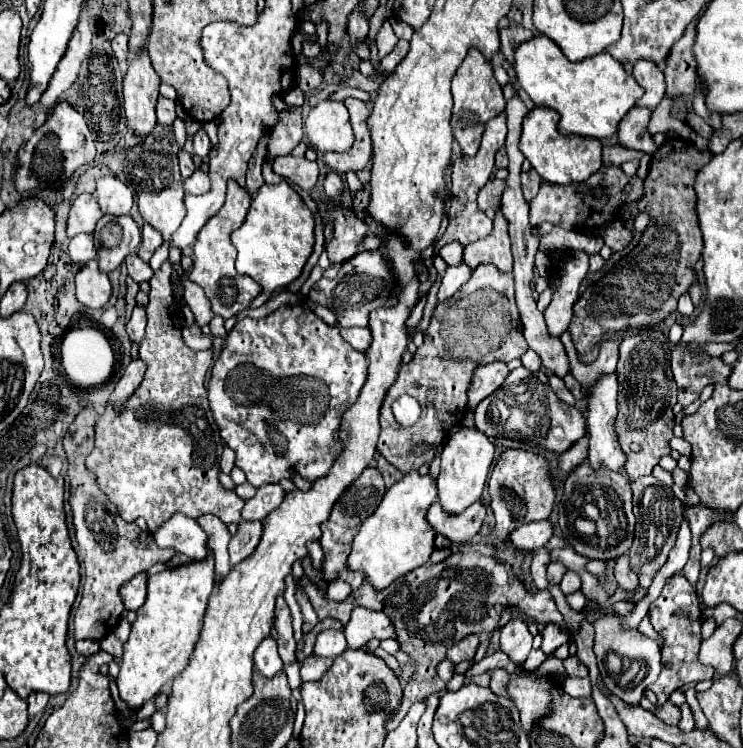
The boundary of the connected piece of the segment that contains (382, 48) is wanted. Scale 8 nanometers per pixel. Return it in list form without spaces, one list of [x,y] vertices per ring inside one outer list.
[[[385,22],[383,26],[381,26],[381,30],[379,30],[379,34],[377,34],[377,46],[379,46],[379,58],[383,58],[383,56],[387,56],[395,46],[397,46],[397,42],[399,42],[399,38],[395,36],[395,32],[393,32],[393,28],[391,28],[391,24],[389,22]]]

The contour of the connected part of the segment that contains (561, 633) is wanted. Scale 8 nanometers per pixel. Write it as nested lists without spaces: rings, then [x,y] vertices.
[[[547,624],[545,630],[543,630],[543,644],[541,644],[541,650],[545,654],[553,654],[555,648],[559,648],[561,644],[569,642],[569,632],[565,628],[561,628],[559,624]]]

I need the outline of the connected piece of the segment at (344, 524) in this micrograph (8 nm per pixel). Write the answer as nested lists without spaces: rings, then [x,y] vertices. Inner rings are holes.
[[[367,468],[365,472],[361,472],[361,476],[357,480],[353,480],[353,484],[349,484],[349,488],[345,488],[345,492],[337,498],[337,504],[333,504],[329,520],[325,524],[321,524],[321,530],[323,530],[321,546],[323,546],[323,552],[325,552],[321,574],[323,574],[325,582],[345,580],[351,588],[359,588],[363,584],[365,576],[361,576],[361,572],[353,572],[347,566],[347,558],[349,558],[349,552],[351,552],[351,542],[353,542],[355,534],[359,532],[361,522],[367,516],[371,516],[373,510],[381,504],[385,490],[387,488],[383,484],[383,478],[379,474],[379,470],[377,468]]]

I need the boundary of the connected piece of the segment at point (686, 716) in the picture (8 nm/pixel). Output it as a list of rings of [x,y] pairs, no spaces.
[[[687,704],[681,706],[681,722],[679,722],[679,728],[683,732],[689,732],[691,728],[695,728],[695,722],[693,722],[693,716],[691,716],[691,710]]]

